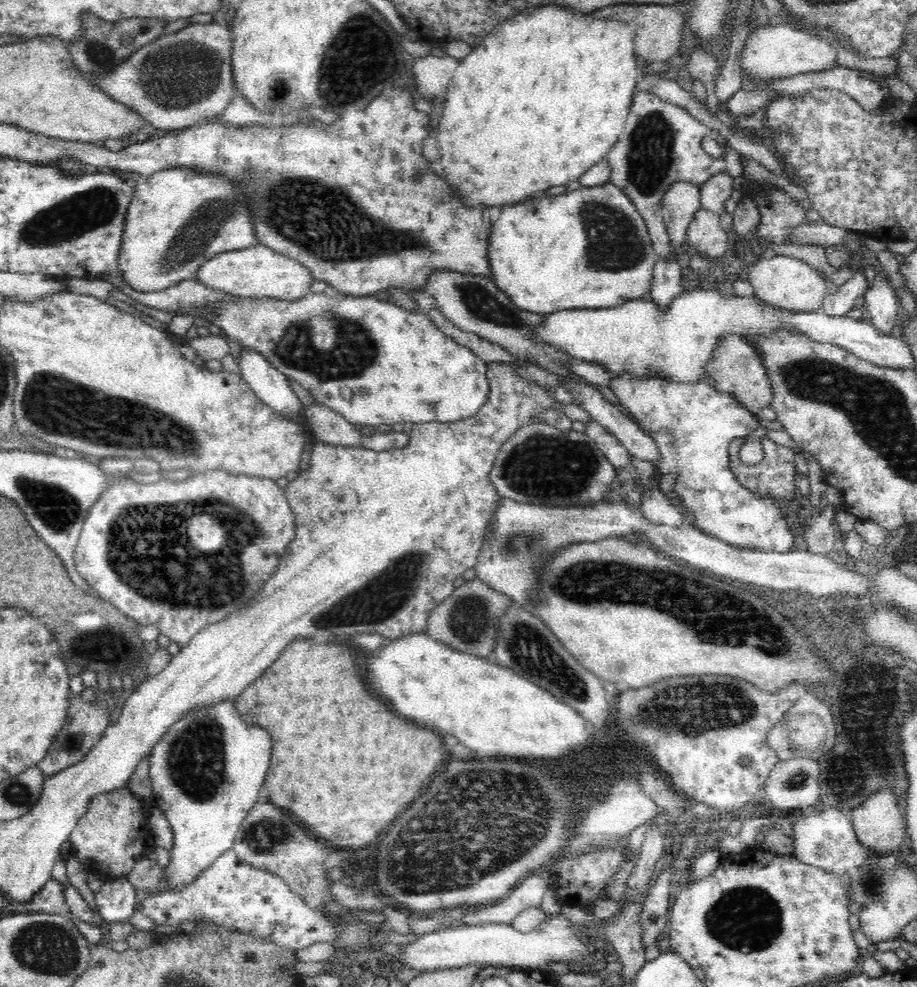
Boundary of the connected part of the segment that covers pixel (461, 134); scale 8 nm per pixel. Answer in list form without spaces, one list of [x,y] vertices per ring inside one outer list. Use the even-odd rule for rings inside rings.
[[[548,4],[548,6],[528,8],[522,14],[516,14],[514,18],[500,22],[491,31],[491,34],[473,47],[472,52],[460,60],[458,68],[454,71],[444,100],[438,109],[438,115],[434,120],[434,124],[438,124],[438,126],[434,126],[433,132],[438,150],[440,150],[440,160],[438,161],[444,166],[448,184],[454,188],[454,192],[458,192],[458,196],[464,198],[462,204],[468,208],[490,208],[491,206],[506,207],[516,204],[516,202],[524,202],[531,197],[542,195],[544,190],[548,190],[552,186],[566,186],[569,182],[578,181],[586,170],[596,166],[604,158],[604,154],[608,154],[610,148],[616,144],[620,133],[624,132],[638,77],[646,67],[646,60],[633,53],[637,32],[637,26],[629,22],[604,20],[598,18],[592,11],[574,14],[563,6]],[[638,60],[642,63],[636,66]]]

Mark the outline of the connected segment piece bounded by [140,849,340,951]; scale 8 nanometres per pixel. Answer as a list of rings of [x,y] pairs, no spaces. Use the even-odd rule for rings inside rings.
[[[232,849],[218,857],[184,890],[146,896],[140,912],[167,931],[174,932],[182,922],[203,920],[240,934],[251,932],[265,942],[269,940],[296,951],[318,942],[334,944],[340,932],[338,921],[332,921],[320,909],[310,907],[279,876],[240,860]]]

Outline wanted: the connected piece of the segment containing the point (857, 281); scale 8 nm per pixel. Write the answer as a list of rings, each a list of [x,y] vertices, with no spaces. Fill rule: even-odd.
[[[861,268],[847,280],[845,286],[832,288],[828,292],[820,310],[830,316],[846,316],[857,308],[868,290],[868,282]]]

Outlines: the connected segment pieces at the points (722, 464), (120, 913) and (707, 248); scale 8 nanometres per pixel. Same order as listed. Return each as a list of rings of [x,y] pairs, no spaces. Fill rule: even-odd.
[[[625,373],[614,376],[608,388],[644,433],[656,441],[660,460],[650,462],[650,466],[658,478],[663,474],[679,474],[672,492],[695,516],[699,530],[734,547],[767,553],[790,551],[794,535],[782,513],[783,504],[744,488],[731,471],[730,444],[760,426],[757,415],[740,406],[734,397],[719,393],[706,380],[686,384],[663,380],[657,375],[635,378]]]
[[[126,877],[109,878],[94,896],[97,914],[108,923],[126,921],[136,912],[138,894]]]
[[[700,208],[687,231],[687,244],[708,259],[722,258],[729,247],[728,233],[720,225],[720,215]]]

